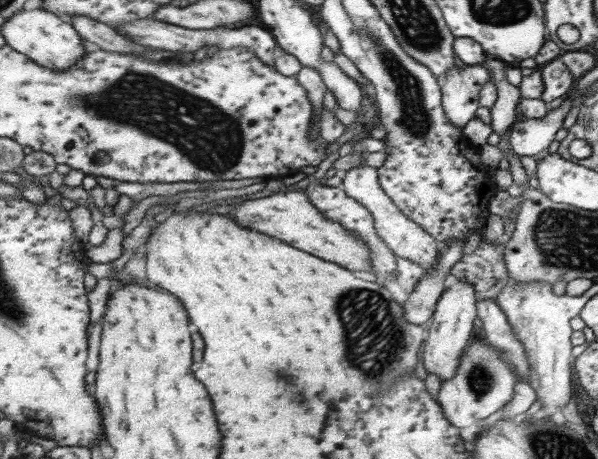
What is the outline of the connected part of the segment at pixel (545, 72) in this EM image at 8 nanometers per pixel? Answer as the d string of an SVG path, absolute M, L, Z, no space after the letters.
M558 57L545 62L538 68L543 86L541 95L538 97L541 101L548 105L553 99L561 95L566 96L571 92L576 75L569 73L567 66L563 65Z

